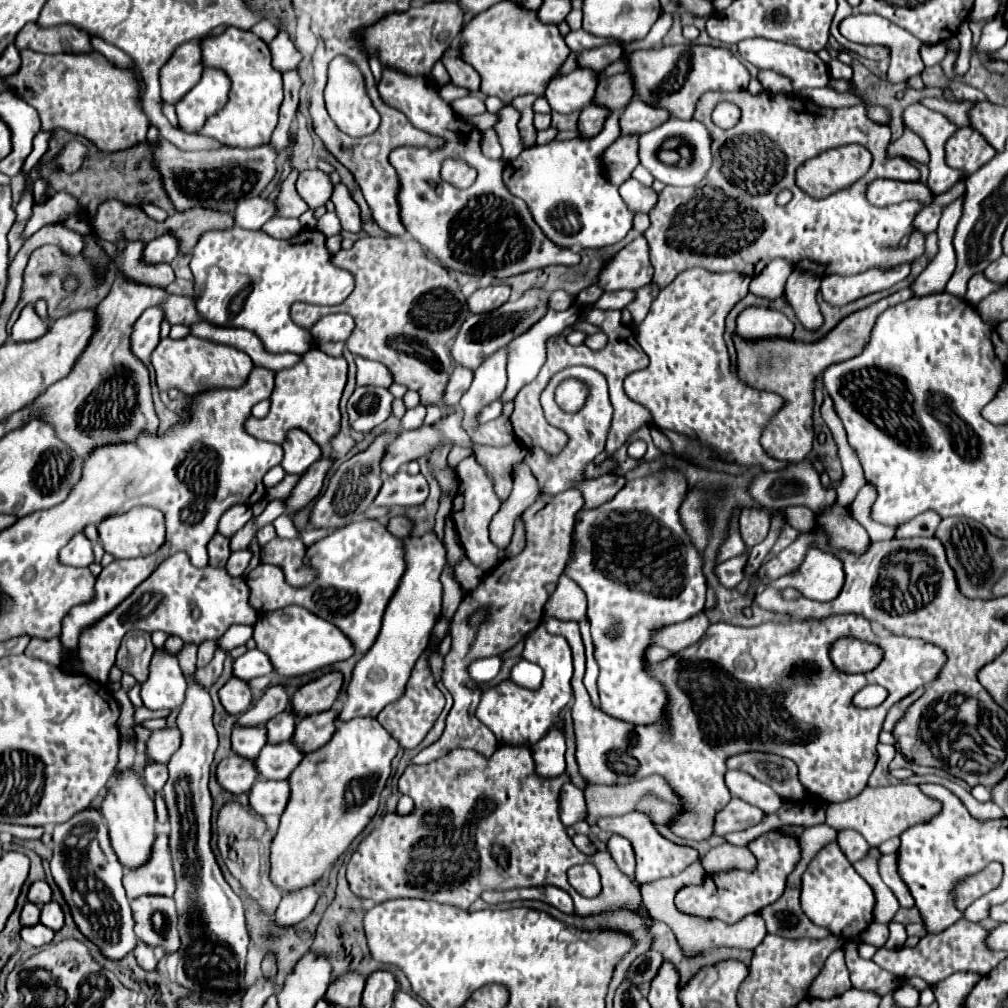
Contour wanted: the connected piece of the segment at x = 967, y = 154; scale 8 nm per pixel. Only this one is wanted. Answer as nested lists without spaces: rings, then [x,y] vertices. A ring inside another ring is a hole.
[[[957,128],[955,134],[945,142],[945,162],[951,168],[963,170],[965,174],[977,172],[987,160],[995,156],[995,150],[987,140],[973,128]]]

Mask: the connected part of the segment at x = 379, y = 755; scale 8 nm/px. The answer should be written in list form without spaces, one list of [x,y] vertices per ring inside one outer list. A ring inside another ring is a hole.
[[[355,718],[339,722],[333,738],[319,750],[309,752],[297,764],[295,772],[287,778],[291,796],[285,812],[281,814],[279,830],[271,844],[271,882],[279,892],[297,892],[299,888],[313,886],[321,880],[335,860],[349,848],[349,844],[363,832],[377,812],[381,790],[391,774],[391,760],[399,750],[399,742],[391,738],[375,718]]]

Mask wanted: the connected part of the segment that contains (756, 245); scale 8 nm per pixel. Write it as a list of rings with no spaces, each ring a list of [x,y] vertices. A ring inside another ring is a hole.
[[[747,90],[739,92],[707,92],[701,96],[695,120],[703,122],[711,132],[711,152],[713,164],[707,176],[689,188],[675,188],[665,186],[659,194],[657,206],[651,210],[651,226],[645,232],[645,238],[651,248],[651,264],[655,268],[653,280],[659,288],[669,286],[675,276],[689,268],[705,268],[711,272],[739,272],[745,276],[755,276],[757,262],[767,266],[775,258],[785,258],[795,270],[811,270],[817,276],[839,274],[839,276],[855,276],[859,272],[871,268],[895,268],[899,264],[913,264],[925,252],[925,234],[913,226],[915,216],[925,208],[923,202],[913,200],[907,204],[897,204],[889,208],[875,208],[865,200],[865,188],[875,178],[893,178],[893,180],[911,180],[919,182],[919,170],[907,158],[887,158],[885,148],[891,140],[889,126],[875,124],[867,118],[865,106],[851,106],[851,108],[823,108],[811,100],[793,94],[773,94],[763,90],[761,94],[751,94]],[[719,102],[733,102],[741,108],[741,120],[737,126],[723,130],[711,122],[711,110]],[[845,144],[863,144],[873,154],[873,166],[849,188],[843,188],[823,200],[813,200],[795,184],[795,170],[805,160],[825,152],[827,148],[845,146]],[[781,190],[791,190],[793,200],[785,206],[779,206],[777,194]],[[903,236],[909,236],[909,246],[905,250],[895,248]]]

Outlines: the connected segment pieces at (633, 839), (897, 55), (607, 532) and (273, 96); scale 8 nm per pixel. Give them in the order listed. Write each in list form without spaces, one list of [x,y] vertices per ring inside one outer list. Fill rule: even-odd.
[[[629,812],[627,816],[617,816],[617,818],[601,818],[597,822],[597,826],[601,830],[607,830],[607,832],[629,838],[629,842],[633,844],[635,856],[637,856],[637,872],[635,872],[635,876],[637,876],[637,880],[641,884],[663,878],[663,876],[675,876],[675,874],[683,872],[691,862],[695,862],[699,858],[695,848],[679,846],[679,844],[667,840],[665,836],[661,836],[659,830],[655,828],[651,816],[643,816],[643,812]]]
[[[858,14],[847,17],[840,25],[839,30],[845,38],[860,44],[884,45],[890,49],[890,66],[887,70],[887,82],[891,84],[899,84],[899,82],[907,82],[913,76],[919,76],[925,68],[921,56],[919,56],[919,48],[921,42],[907,34],[901,27],[891,24],[889,20],[881,18],[874,14]]]
[[[675,470],[629,480],[613,496],[613,500],[597,508],[581,510],[571,534],[571,556],[563,574],[577,582],[587,594],[587,618],[591,622],[591,634],[595,642],[595,658],[601,668],[597,680],[601,710],[633,724],[649,724],[659,720],[665,706],[665,692],[661,684],[649,678],[643,670],[643,656],[651,646],[653,630],[665,624],[687,620],[705,608],[707,586],[701,574],[701,554],[691,544],[677,514],[685,494],[687,482]],[[615,626],[619,628],[619,636],[609,636],[609,630]]]
[[[227,28],[219,36],[203,38],[201,52],[205,68],[219,68],[227,72],[231,80],[229,102],[223,106],[223,110],[215,112],[215,116],[207,120],[201,134],[239,148],[257,148],[259,144],[267,144],[277,126],[279,106],[283,102],[281,74],[271,66],[271,52],[267,44],[253,32]]]

